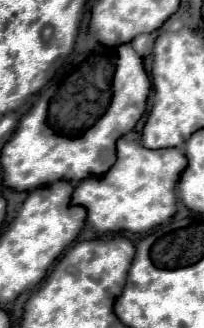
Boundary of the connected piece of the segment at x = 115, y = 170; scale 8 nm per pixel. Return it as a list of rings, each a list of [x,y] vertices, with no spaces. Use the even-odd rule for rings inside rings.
[[[117,141],[117,161],[101,177],[83,179],[73,191],[71,205],[87,209],[87,223],[97,233],[145,233],[159,223],[169,221],[177,211],[175,183],[187,167],[181,149],[145,149],[137,141]]]

